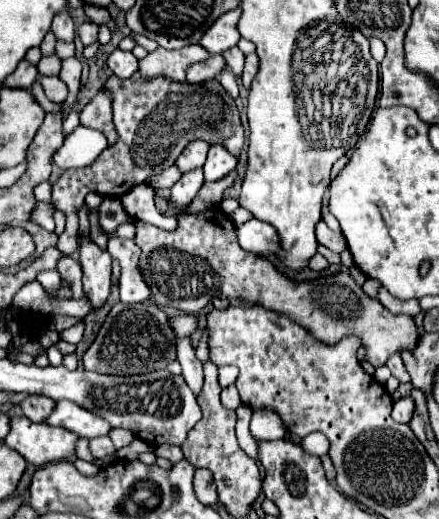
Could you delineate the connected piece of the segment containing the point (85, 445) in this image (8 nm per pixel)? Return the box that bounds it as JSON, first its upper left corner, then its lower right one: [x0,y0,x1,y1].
[76,438,95,463]

